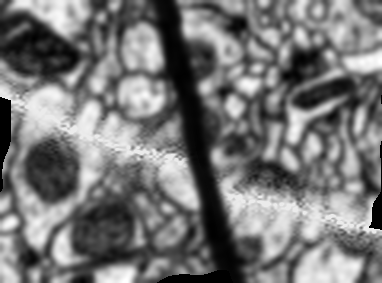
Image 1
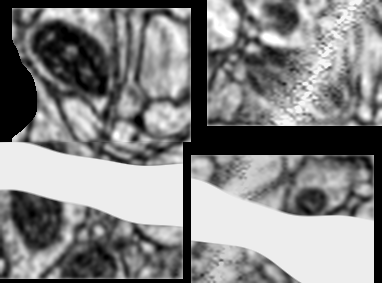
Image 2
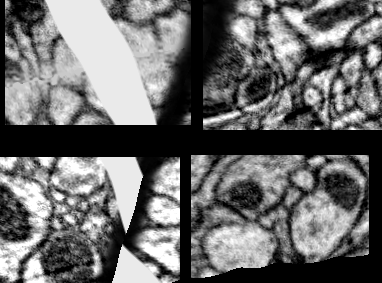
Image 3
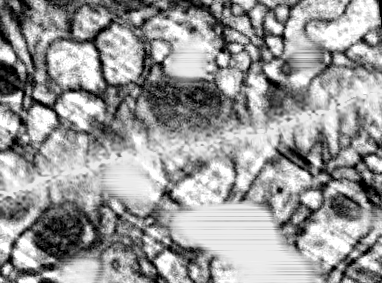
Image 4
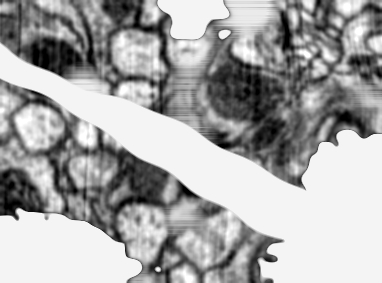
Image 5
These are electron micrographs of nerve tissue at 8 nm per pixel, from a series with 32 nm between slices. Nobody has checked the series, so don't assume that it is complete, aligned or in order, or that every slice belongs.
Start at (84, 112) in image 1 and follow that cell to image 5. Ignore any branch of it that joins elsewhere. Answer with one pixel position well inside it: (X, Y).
(87, 134)

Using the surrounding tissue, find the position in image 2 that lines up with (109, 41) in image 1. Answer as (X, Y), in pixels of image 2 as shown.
(133, 39)

